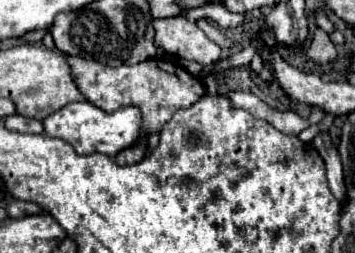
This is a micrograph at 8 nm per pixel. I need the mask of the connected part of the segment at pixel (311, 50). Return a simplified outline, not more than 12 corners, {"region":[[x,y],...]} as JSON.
{"region":[[317,28],[305,53],[315,64],[339,56],[329,34]]}

